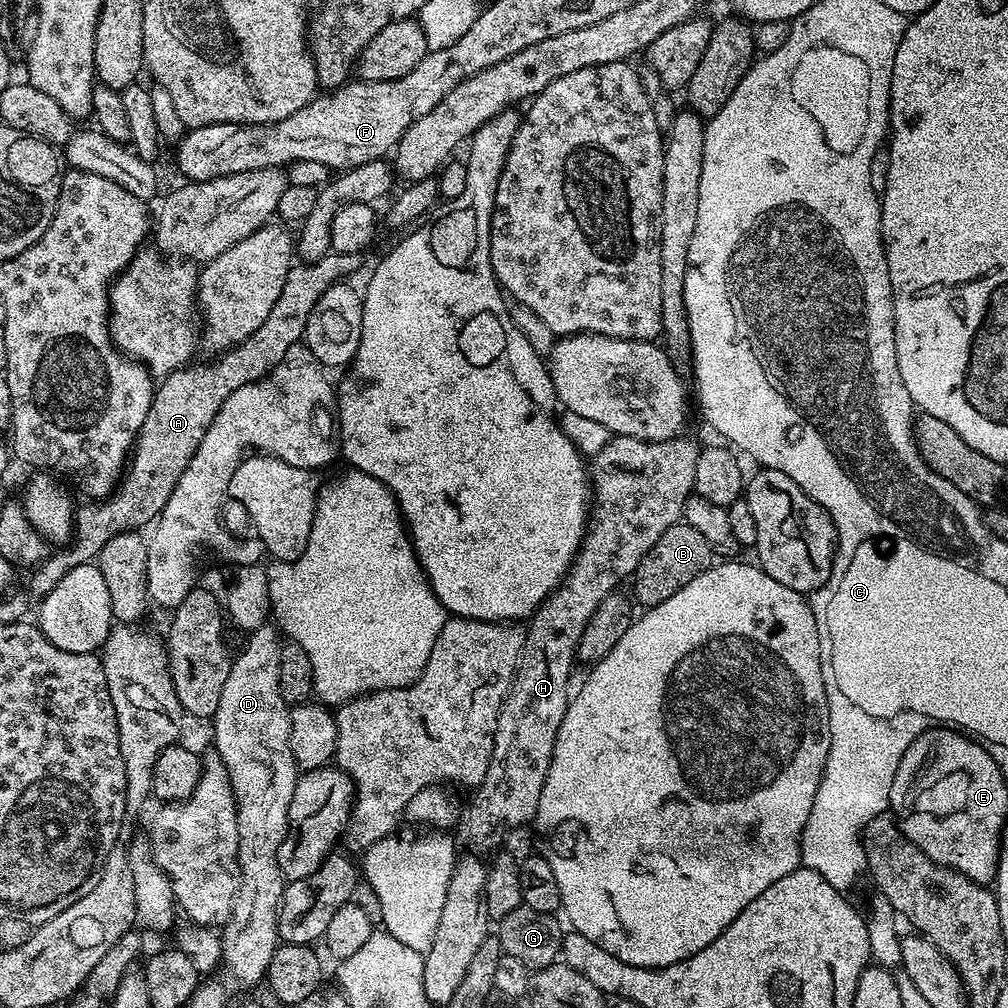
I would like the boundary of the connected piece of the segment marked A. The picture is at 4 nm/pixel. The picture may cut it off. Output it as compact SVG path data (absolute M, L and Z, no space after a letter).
M331 251L320 260L293 263L290 274L286 274L286 286L282 286L282 294L278 294L278 302L274 302L274 310L270 310L266 322L262 322L250 338L219 353L213 364L193 363L176 368L159 381L152 393L150 414L146 414L146 422L142 422L142 430L136 436L116 491L107 499L84 502L75 509L71 539L57 547L43 564L31 569L29 576L32 577L28 580L30 595L46 597L74 567L93 563L110 538L123 532L147 529L159 517L182 478L182 470L186 470L206 430L210 430L210 422L214 422L214 414L218 414L222 402L226 402L238 386L260 380L284 361L286 350L303 341L310 310L314 310L318 298L322 298L330 286L348 278L344 276L358 271L360 260L359 255Z

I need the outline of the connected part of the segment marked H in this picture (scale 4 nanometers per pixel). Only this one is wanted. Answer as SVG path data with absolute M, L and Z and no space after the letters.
M681 434L666 442L650 442L649 440L639 440L633 436L612 436L606 446L602 446L602 450L598 450L596 456L590 460L590 515L588 517L588 531L584 533L584 542L580 546L579 552L572 560L572 565L568 567L568 573L564 575L564 583L559 584L555 590L548 596L547 600L542 602L542 606L530 618L524 634L524 649L520 655L520 661L516 667L516 676L512 679L510 690L506 694L506 698L500 707L498 714L498 726L494 734L494 750L490 754L490 766L486 770L486 778L482 778L482 782L477 784L471 793L472 801L468 804L468 828L472 831L472 836L484 848L495 849L497 847L496 840L500 840L504 836L507 828L520 828L523 824L531 825L536 818L538 810L538 798L542 796L542 786L546 780L546 774L550 768L552 761L552 751L554 750L554 742L556 741L556 731L558 726L562 726L562 718L568 709L568 701L570 699L570 688L568 692L568 679L572 676L572 664L577 663L576 647L582 638L582 634L586 630L586 622L590 622L590 618L594 614L594 610L598 610L598 602L602 602L602 598L606 598L612 592L617 591L621 587L620 583L624 579L631 577L637 566L642 562L642 558L652 547L654 542L658 542L658 538L662 538L662 534L666 534L666 530L670 530L670 526L681 523L684 515L684 507L689 496L693 495L696 483L694 482L694 474L698 471L698 458L700 457L701 445L695 444L692 440L687 440L687 435Z

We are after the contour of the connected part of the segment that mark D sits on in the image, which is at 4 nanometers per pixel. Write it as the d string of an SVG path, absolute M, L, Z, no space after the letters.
M267 622L247 638L249 640L245 642L244 649L235 653L226 686L222 686L222 698L218 698L218 710L211 717L210 725L212 724L212 736L216 739L215 755L219 756L230 774L238 818L240 889L236 892L232 915L222 928L222 972L228 975L230 983L252 988L259 980L261 983L265 979L270 958L274 958L280 940L280 903L284 901L286 881L276 852L288 833L290 798L294 798L298 769L290 750L290 706L282 698L278 682L278 670L282 662L281 633Z

